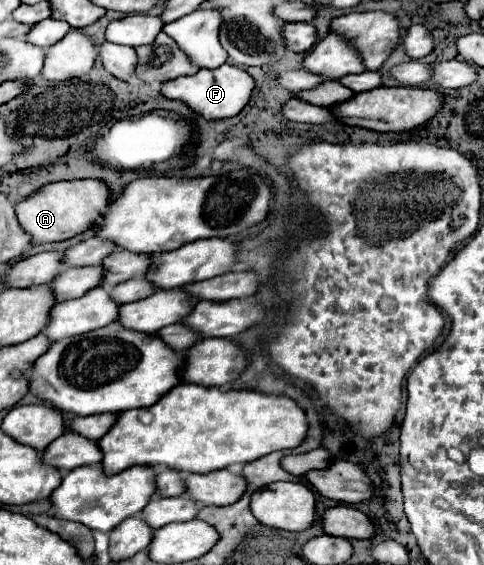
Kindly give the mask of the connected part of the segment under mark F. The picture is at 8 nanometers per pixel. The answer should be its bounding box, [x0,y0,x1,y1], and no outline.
[161,64,255,120]

